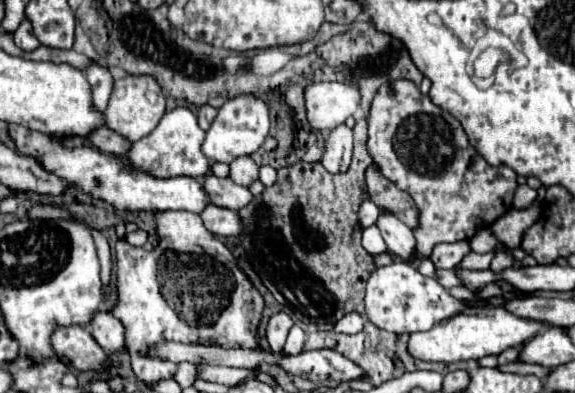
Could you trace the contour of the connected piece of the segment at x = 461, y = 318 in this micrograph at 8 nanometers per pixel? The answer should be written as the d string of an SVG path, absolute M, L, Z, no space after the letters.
M481 308L481 310L469 310L469 314L461 312L455 314L453 318L447 318L439 324L435 324L431 330L425 332L413 332L409 334L409 344L407 344L407 352L423 362L457 362L457 360L477 360L481 356L489 356L489 354L501 354L505 348L511 346L519 346L523 344L527 338L531 338L533 334L537 334L543 328L541 322L531 320L531 318L519 318L511 312L507 312L505 308Z

